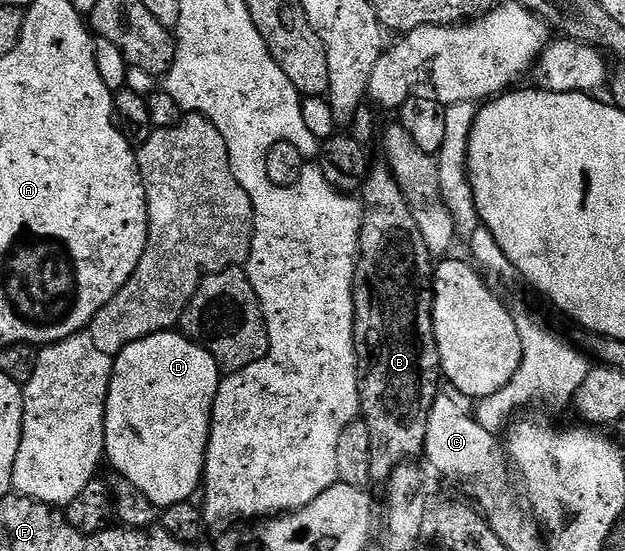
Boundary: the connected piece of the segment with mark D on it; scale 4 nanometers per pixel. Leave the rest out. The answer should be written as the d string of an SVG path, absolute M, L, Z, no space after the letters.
M176 329L159 331L135 344L127 344L113 358L113 374L105 401L105 456L124 481L143 492L153 506L162 510L171 504L190 501L204 477L210 417L223 371L215 356L198 342L192 342Z

